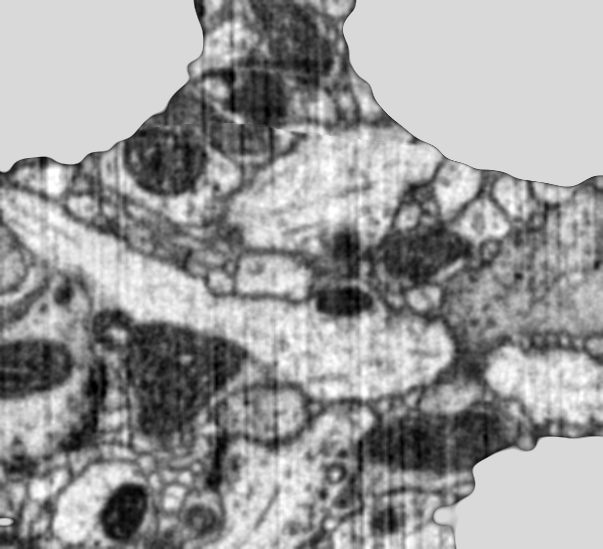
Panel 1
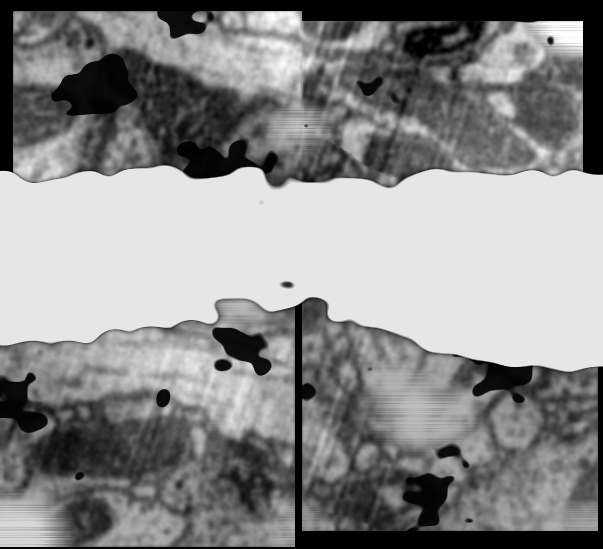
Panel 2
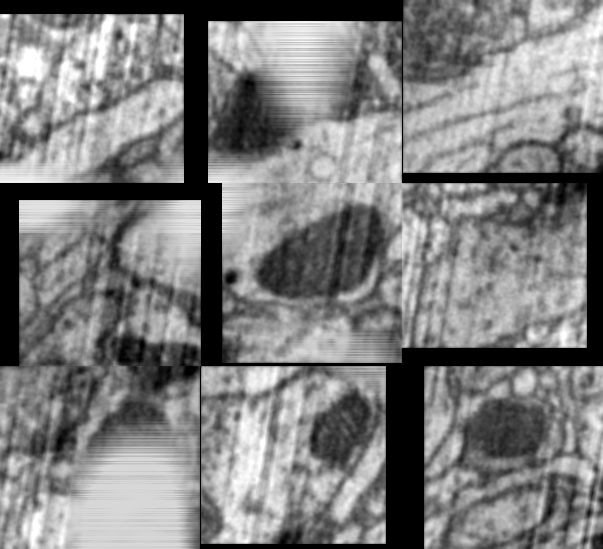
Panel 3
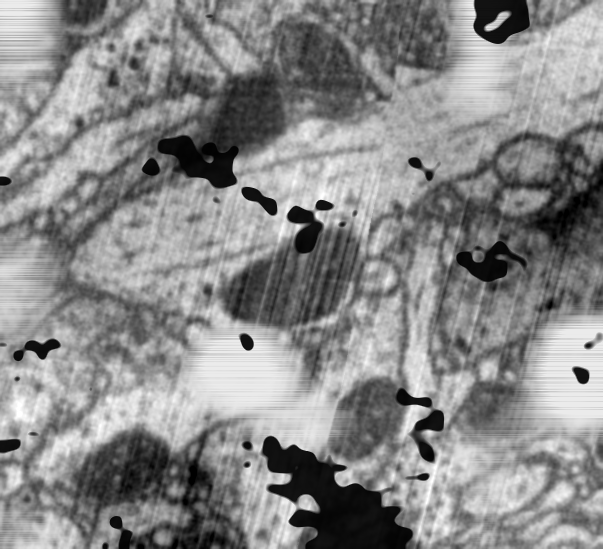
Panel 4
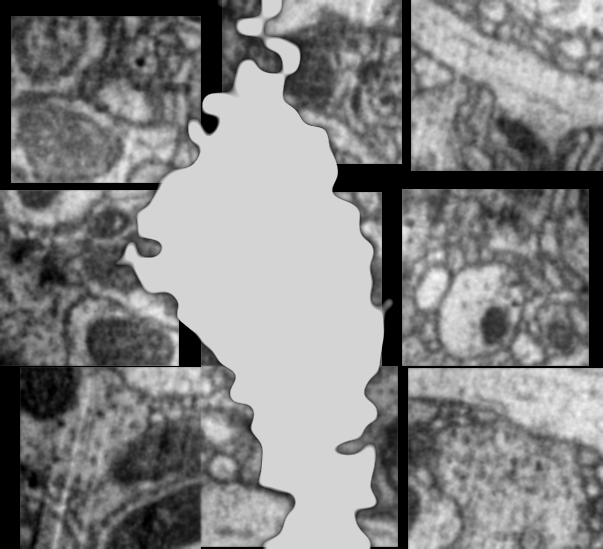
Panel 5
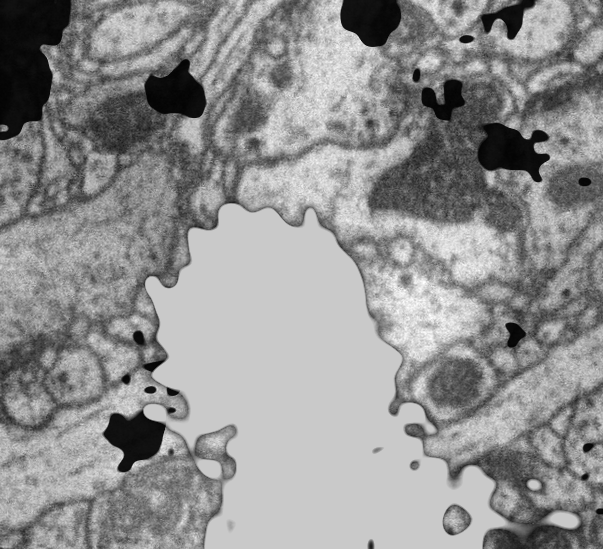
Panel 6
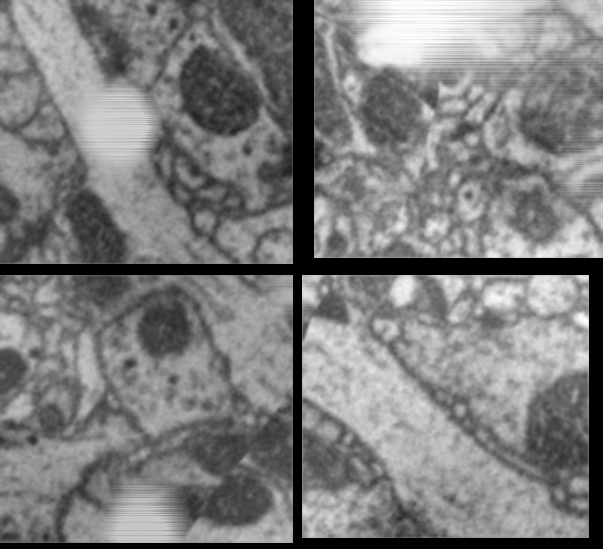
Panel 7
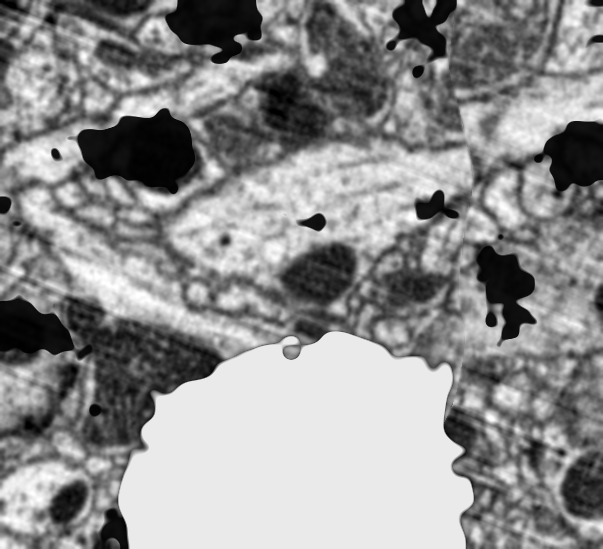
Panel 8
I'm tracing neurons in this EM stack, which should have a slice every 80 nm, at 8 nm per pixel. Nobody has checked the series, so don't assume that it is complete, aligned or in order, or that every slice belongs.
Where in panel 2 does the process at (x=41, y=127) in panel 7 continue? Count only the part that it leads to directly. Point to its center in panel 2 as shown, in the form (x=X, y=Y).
(x=48, y=20)

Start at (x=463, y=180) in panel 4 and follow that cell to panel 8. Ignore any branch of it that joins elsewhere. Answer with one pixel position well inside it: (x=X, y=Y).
(x=501, y=197)

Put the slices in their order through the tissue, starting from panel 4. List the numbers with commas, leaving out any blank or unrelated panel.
4, 3, 6, 8, 1, 2, 7, 5

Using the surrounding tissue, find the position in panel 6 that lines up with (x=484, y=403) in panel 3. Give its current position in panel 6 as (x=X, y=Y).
(x=138, y=150)

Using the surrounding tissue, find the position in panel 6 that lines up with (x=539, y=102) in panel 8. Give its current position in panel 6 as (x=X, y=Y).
(x=95, y=465)

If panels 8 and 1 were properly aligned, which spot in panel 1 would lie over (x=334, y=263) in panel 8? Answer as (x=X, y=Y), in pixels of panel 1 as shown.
(x=349, y=238)

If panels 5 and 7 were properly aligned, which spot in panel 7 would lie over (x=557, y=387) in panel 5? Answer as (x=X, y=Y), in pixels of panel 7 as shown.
(x=446, y=478)

